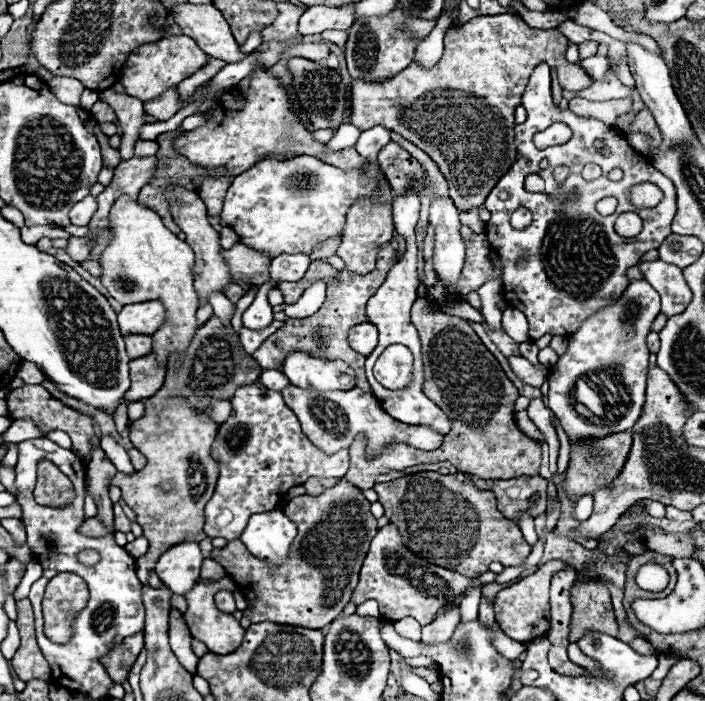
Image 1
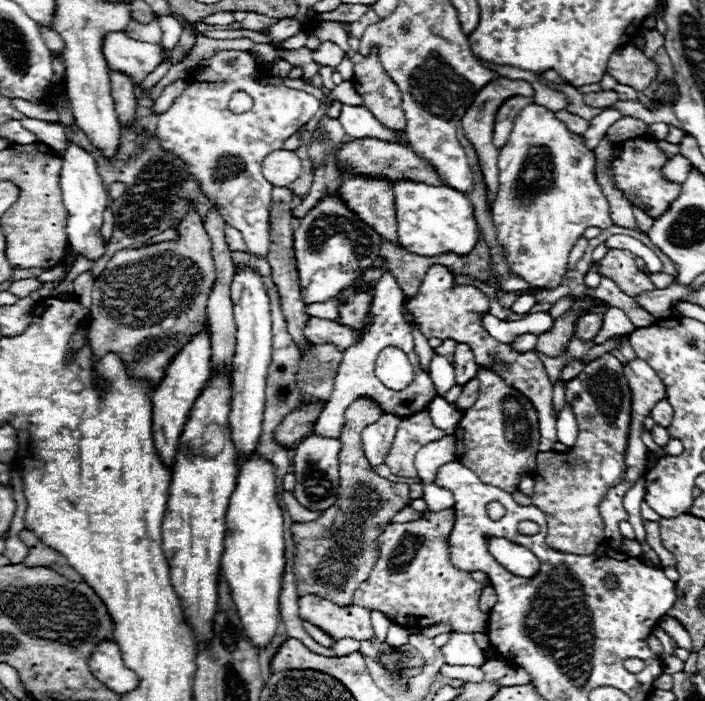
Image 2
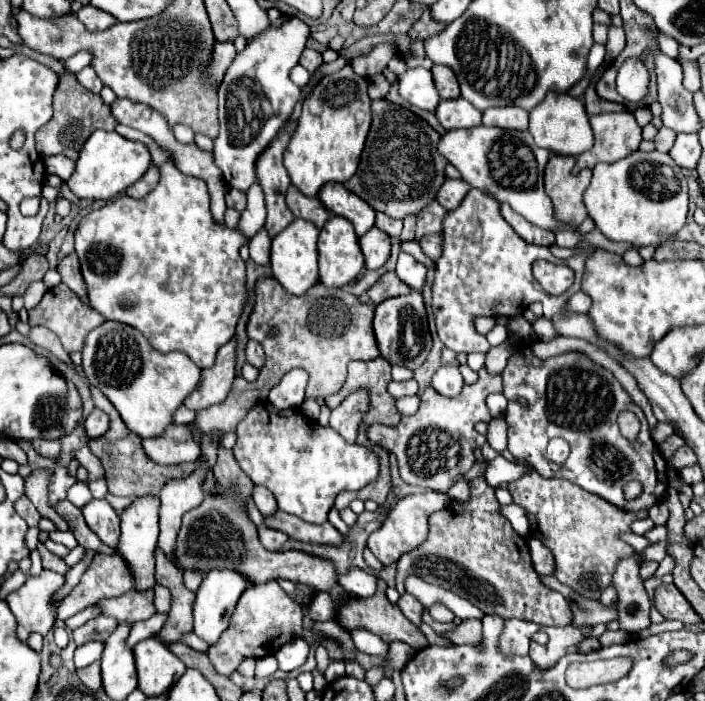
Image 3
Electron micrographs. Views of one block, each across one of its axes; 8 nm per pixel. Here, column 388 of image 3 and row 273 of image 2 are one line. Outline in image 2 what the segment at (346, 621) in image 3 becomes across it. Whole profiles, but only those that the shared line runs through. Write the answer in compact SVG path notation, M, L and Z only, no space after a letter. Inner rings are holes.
M608 250L608 254L600 260L600 274L612 278L616 286L632 298L640 292L654 290L654 284L636 268L634 254L628 250Z

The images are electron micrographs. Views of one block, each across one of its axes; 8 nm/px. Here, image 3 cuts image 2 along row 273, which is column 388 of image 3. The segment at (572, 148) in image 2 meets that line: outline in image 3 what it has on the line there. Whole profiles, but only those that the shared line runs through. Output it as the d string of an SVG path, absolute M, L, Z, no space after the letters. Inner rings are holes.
M418 492L418 494L410 494L406 498L400 498L396 502L396 506L388 512L384 524L370 534L368 538L368 548L372 550L372 554L384 564L394 564L398 562L398 558L410 550L416 550L426 538L428 538L428 528L430 528L430 514L436 512L436 510L442 510L446 508L448 504L448 496L446 494L440 494L440 492Z

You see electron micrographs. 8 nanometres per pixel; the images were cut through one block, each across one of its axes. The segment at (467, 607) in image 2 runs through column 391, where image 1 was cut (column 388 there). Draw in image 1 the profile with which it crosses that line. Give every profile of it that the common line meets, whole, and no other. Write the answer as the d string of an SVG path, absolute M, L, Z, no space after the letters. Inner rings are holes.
M386 524L378 530L370 544L370 552L366 554L364 566L360 570L360 582L352 594L352 600L356 604L362 604L364 600L378 600L380 612L386 620L400 620L406 616L416 618L422 626L430 624L438 612L448 606L448 602L458 602L460 596L464 596L476 580L466 578L458 572L450 572L446 568L434 566L410 552L400 538L400 532L394 524Z

